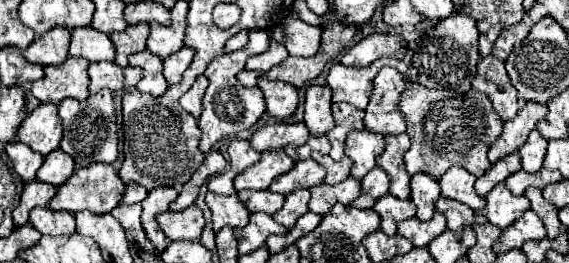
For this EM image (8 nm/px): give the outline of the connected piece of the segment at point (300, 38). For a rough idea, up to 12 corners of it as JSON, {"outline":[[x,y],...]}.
{"outline":[[286,16],[284,46],[290,56],[318,52],[322,28]]}

